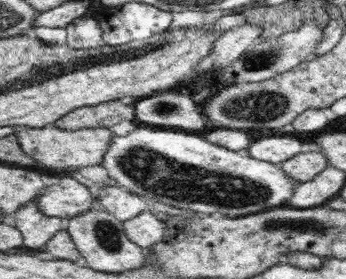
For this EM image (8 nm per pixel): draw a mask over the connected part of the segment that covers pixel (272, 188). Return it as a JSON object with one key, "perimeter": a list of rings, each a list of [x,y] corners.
{"perimeter":[[[138,125],[127,136],[117,134],[109,146],[102,164],[108,170],[109,177],[116,178],[122,187],[147,201],[157,201],[172,207],[197,214],[220,215],[228,218],[240,218],[278,207],[285,207],[299,188],[301,181],[291,177],[283,167],[250,156],[242,156],[237,151],[217,146],[201,136],[191,136],[170,129],[157,129]]]}

